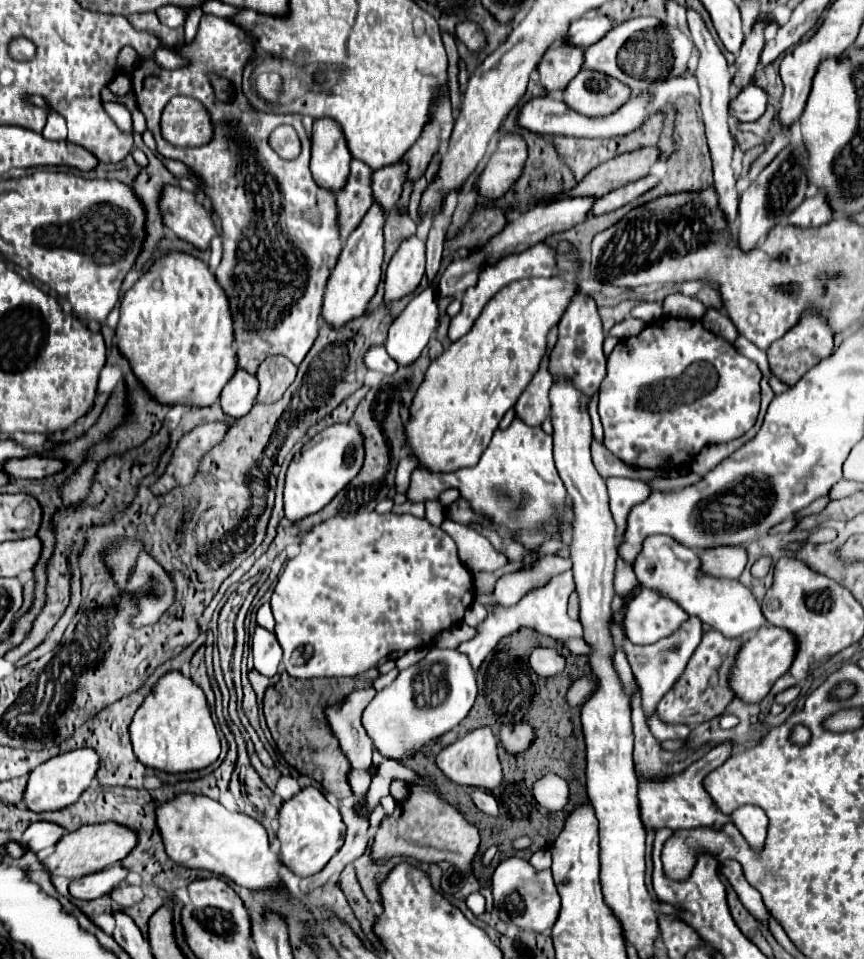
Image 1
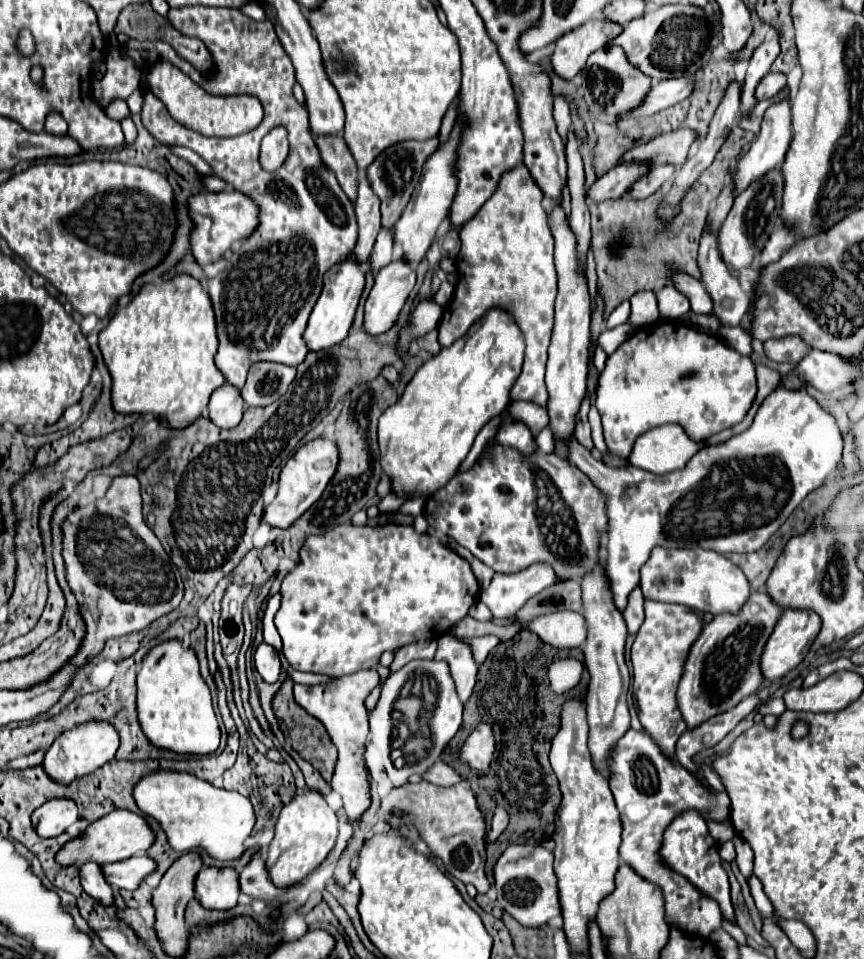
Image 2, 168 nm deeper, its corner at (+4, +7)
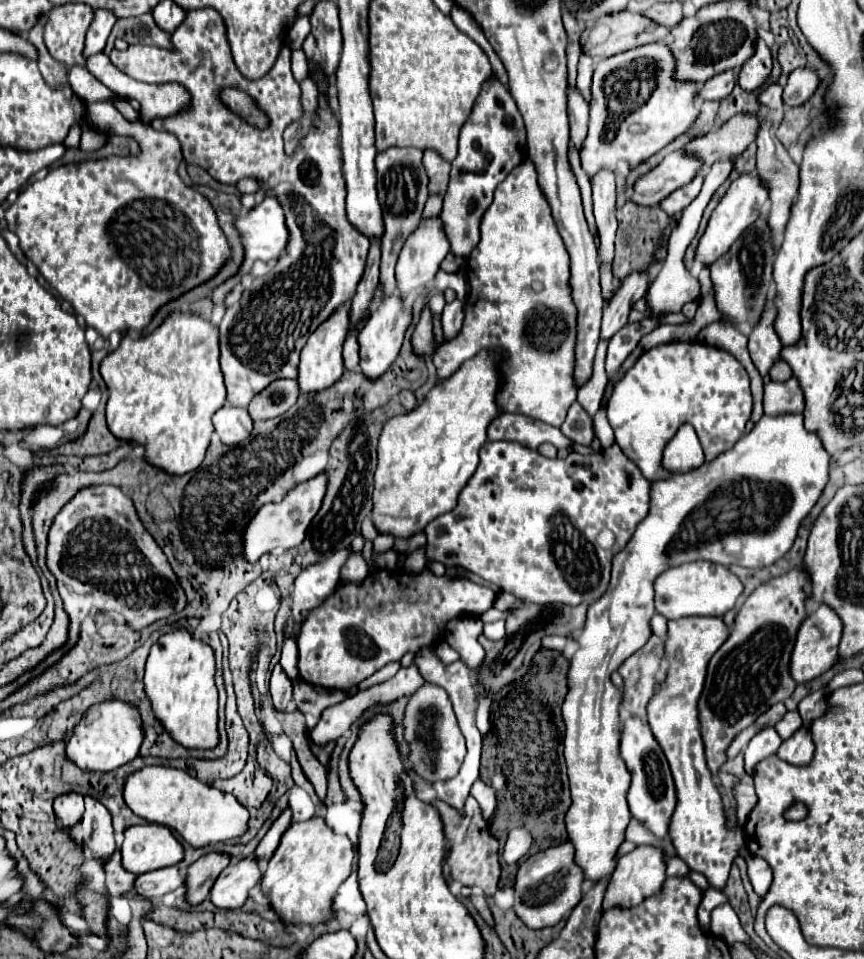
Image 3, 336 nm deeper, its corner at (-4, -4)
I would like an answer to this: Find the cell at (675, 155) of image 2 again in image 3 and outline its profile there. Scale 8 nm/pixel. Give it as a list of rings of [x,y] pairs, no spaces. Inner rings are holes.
[[[737,115],[729,119],[723,127],[713,129],[701,137],[691,139],[683,149],[693,149],[707,167],[711,167],[721,157],[737,157],[741,155],[751,141],[755,141],[757,117]]]

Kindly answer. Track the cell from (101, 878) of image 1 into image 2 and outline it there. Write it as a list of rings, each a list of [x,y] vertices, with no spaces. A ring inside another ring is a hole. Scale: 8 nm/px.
[[[143,854],[143,856],[127,858],[125,862],[115,862],[105,866],[105,878],[109,878],[109,884],[113,888],[133,892],[149,874],[155,872],[155,868],[157,868],[157,862]]]

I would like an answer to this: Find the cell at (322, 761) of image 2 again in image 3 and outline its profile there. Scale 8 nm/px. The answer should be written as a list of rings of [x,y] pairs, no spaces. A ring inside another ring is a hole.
[[[309,741],[309,745],[311,745],[311,753],[329,769],[329,761],[331,761],[331,753],[335,749],[335,741],[331,741],[327,745],[313,745],[313,741]]]

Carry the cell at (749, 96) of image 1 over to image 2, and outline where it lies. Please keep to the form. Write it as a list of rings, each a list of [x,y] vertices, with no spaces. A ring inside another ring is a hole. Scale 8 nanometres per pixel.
[[[769,72],[757,86],[757,100],[767,100],[767,98],[773,98],[777,96],[787,84],[787,76],[785,74],[775,74],[775,72]]]

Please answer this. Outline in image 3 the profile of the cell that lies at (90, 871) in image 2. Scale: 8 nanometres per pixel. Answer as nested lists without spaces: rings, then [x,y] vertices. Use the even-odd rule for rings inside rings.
[[[85,797],[85,815],[73,829],[73,837],[83,843],[87,857],[107,865],[115,853],[115,839],[109,811],[93,797]]]

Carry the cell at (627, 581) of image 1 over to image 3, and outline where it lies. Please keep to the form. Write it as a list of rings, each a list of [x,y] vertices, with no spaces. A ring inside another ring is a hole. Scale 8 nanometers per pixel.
[[[655,613],[655,615],[651,617],[651,627],[653,627],[653,635],[665,637],[665,633],[667,633],[667,619],[661,617],[659,613]]]

